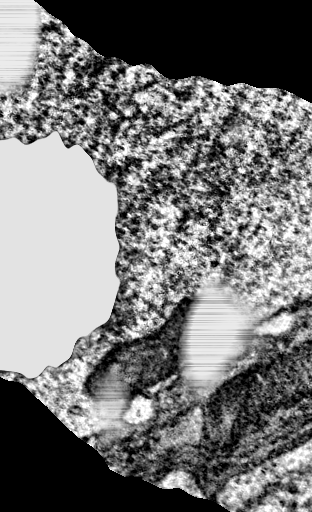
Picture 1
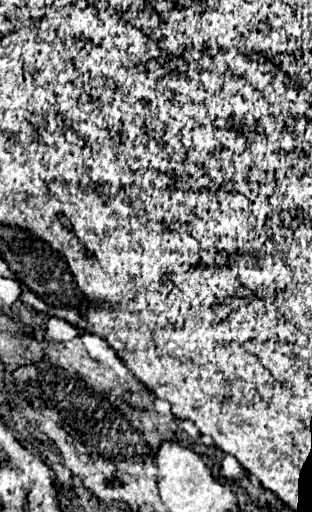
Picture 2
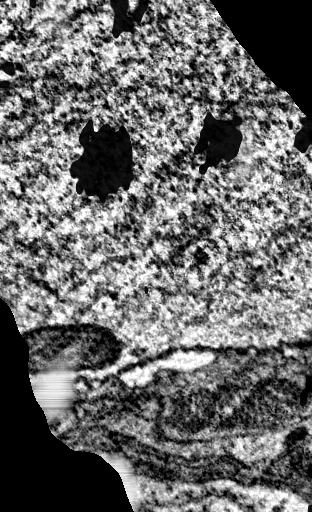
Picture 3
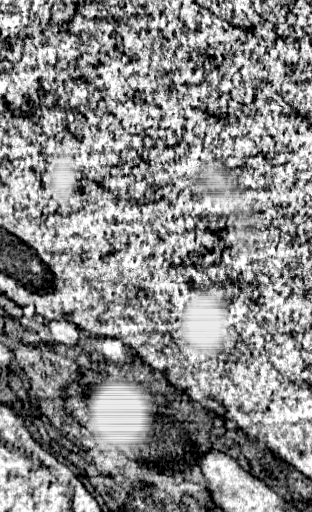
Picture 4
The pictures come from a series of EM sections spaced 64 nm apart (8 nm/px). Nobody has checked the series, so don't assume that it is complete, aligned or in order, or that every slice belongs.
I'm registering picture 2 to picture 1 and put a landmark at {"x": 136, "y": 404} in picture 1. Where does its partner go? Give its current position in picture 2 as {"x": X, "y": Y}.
{"x": 10, "y": 289}

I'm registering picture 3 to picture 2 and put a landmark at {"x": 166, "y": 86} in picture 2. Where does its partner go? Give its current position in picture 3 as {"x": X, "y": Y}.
{"x": 40, "y": 131}

